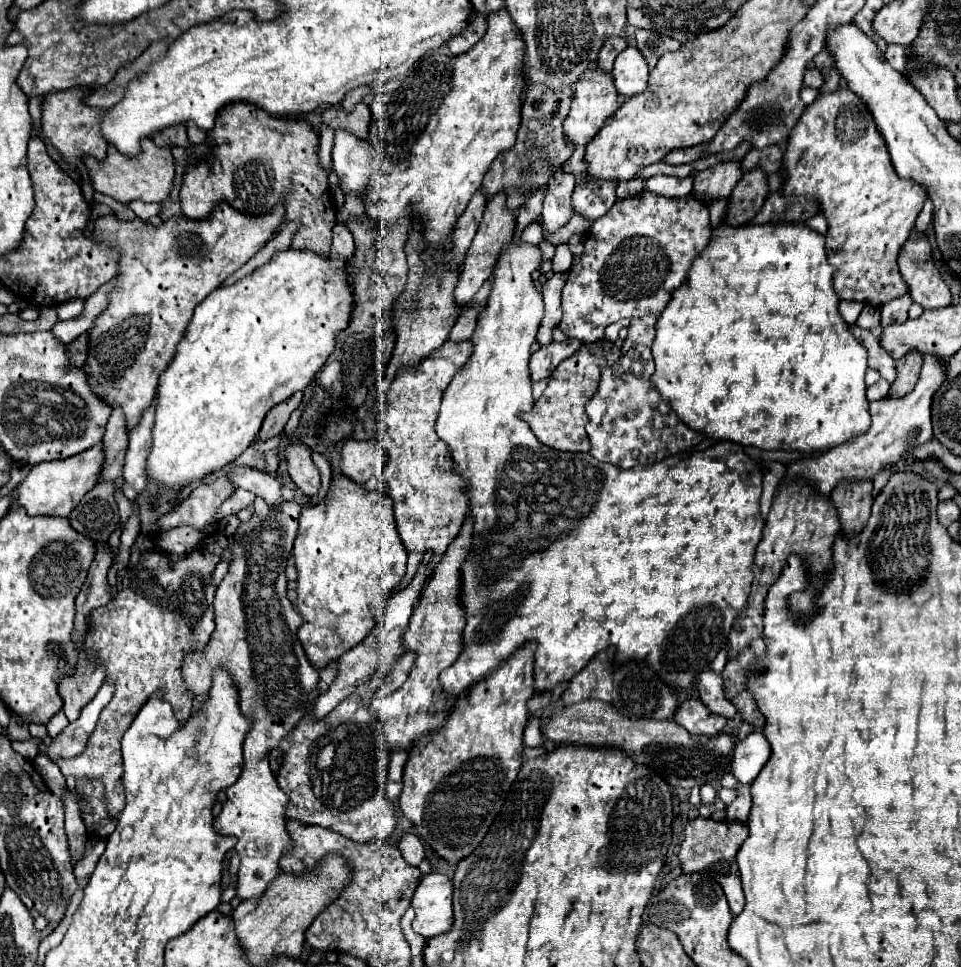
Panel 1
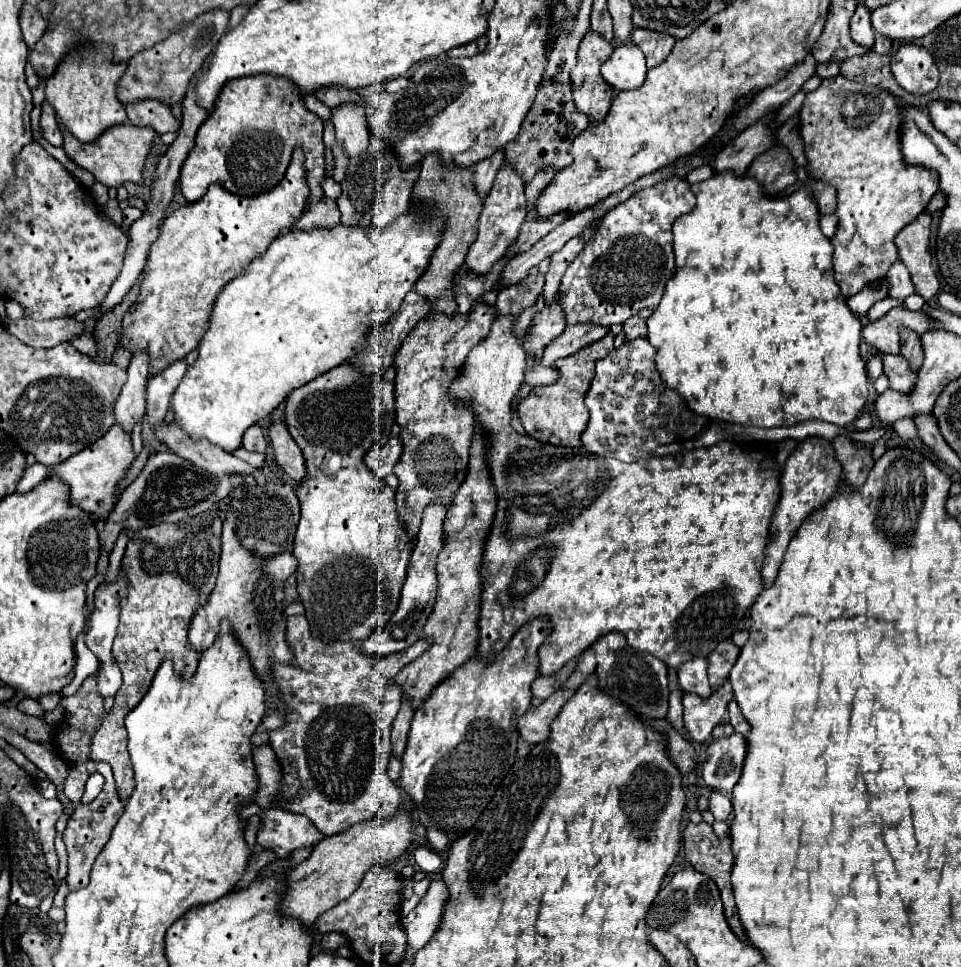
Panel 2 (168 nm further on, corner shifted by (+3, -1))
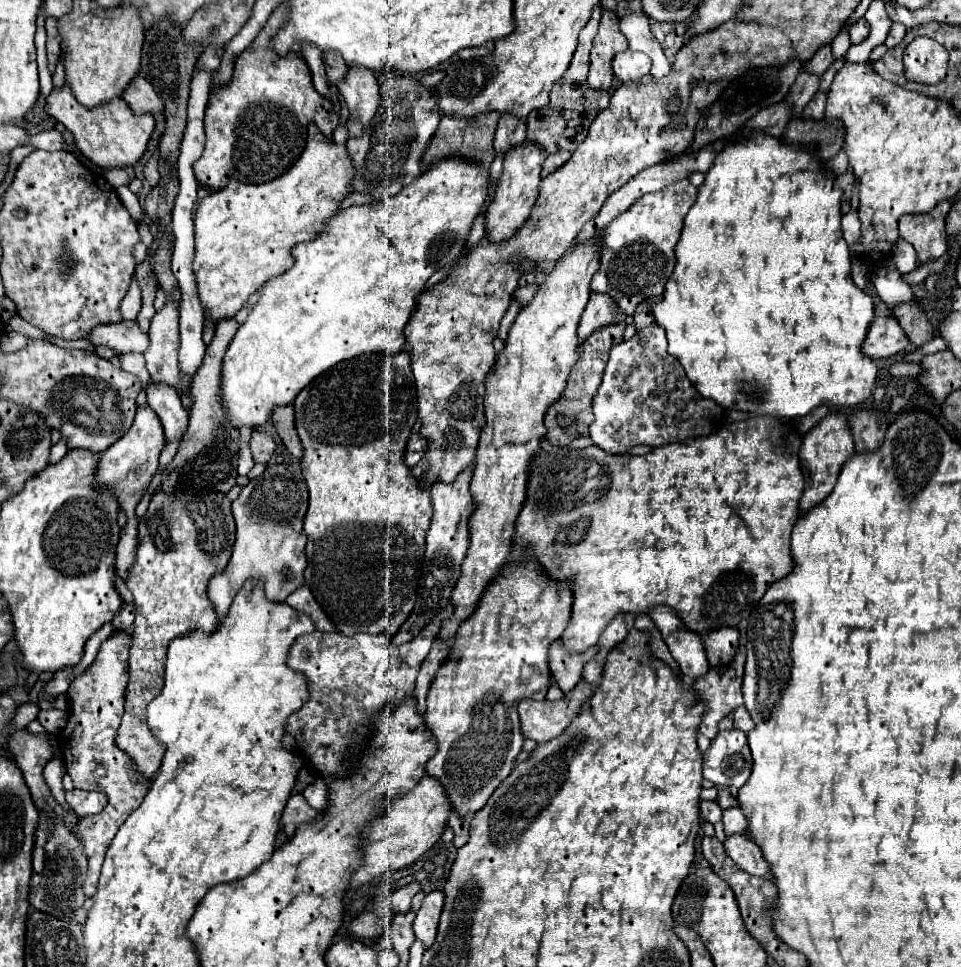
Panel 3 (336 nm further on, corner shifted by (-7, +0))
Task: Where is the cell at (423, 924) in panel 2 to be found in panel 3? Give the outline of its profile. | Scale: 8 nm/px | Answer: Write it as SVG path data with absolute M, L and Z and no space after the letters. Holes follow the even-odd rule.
M431 892L425 896L421 910L417 912L413 930L417 940L421 940L425 944L425 948L429 948L435 942L435 934L437 934L437 922L441 916L441 906L443 906L443 894L441 892Z

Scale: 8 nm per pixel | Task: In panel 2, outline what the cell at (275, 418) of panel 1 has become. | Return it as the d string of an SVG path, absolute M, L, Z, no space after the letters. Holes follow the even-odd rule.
M253 425L245 431L243 435L243 447L247 451L259 451L259 453L265 453L267 449L267 441L265 441L265 433L261 431L261 425Z

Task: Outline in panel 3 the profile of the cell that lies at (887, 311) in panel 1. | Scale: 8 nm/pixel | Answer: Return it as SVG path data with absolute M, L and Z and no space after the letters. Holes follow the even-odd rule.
M899 238L897 244L893 246L893 260L903 274L913 272L917 268L917 254L915 254L913 246L909 242L905 242L903 238Z

